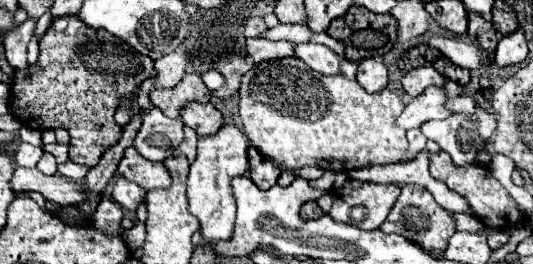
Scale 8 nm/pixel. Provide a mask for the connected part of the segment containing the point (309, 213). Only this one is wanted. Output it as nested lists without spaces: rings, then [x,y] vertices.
[[[308,201],[302,205],[302,217],[304,219],[318,219],[322,215],[324,213],[322,213],[322,209],[320,209],[316,201]]]

